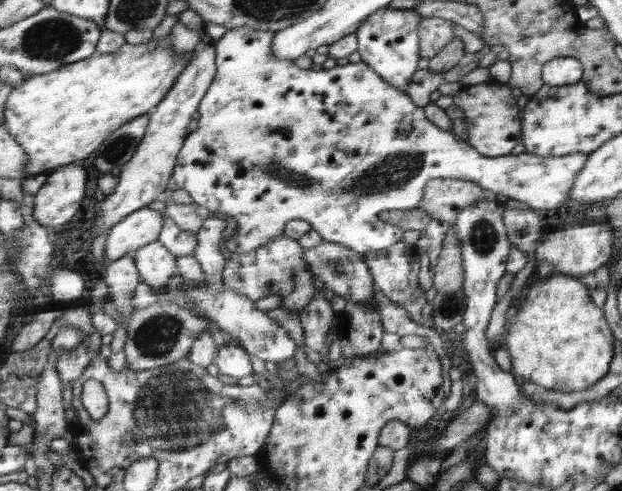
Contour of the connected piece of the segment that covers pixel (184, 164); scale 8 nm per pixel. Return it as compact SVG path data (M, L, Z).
M243 26L235 30L227 30L215 42L216 77L213 79L212 85L208 87L208 91L197 110L199 113L197 129L185 138L184 145L180 149L175 173L169 178L168 189L185 190L196 204L207 207L211 212L224 213L227 219L233 219L237 223L236 229L227 238L227 250L231 254L249 254L251 251L267 246L269 242L273 242L277 238L283 238L283 225L287 226L288 222L293 222L293 219L308 221L312 229L325 242L337 243L359 254L377 252L379 249L387 250L387 247L391 248L391 245L395 246L395 243L403 240L405 229L379 219L379 213L381 211L408 210L420 207L421 198L425 197L425 184L435 178L471 181L471 183L477 183L479 187L493 191L493 193L501 193L510 199L526 202L531 209L544 213L549 209L557 208L569 197L569 190L573 189L573 182L576 181L577 174L581 173L585 167L585 162L588 161L589 155L585 155L585 153L573 153L561 157L543 156L543 158L527 152L497 157L481 155L471 144L461 143L461 139L457 139L452 132L437 127L425 115L424 108L413 103L405 91L385 82L385 79L381 78L381 75L377 74L377 71L373 70L372 67L369 67L369 64L347 62L343 65L337 64L331 69L323 68L319 71L312 68L301 69L287 58L273 56L271 48L275 37L276 32L274 31Z

